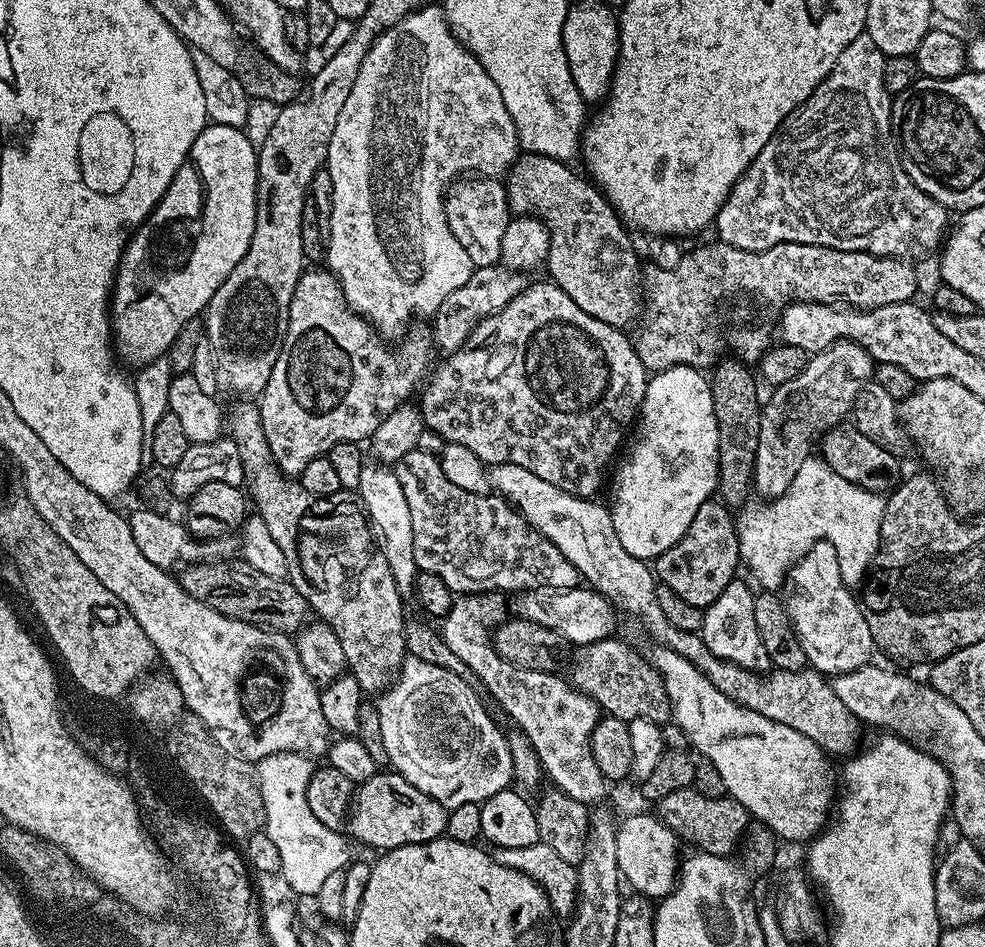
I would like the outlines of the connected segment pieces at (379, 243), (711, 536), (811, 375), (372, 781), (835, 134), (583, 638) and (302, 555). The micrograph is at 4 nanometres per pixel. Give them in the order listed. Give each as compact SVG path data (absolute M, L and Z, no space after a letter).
M421 6L403 16L392 28L388 28L376 37L366 58L362 58L358 74L350 86L350 94L346 97L346 106L342 106L342 114L338 114L334 134L330 134L326 171L330 174L330 182L334 186L334 202L330 210L330 222L326 226L326 268L339 282L348 307L364 317L385 341L393 342L392 340L398 339L403 334L404 327L411 322L412 316L431 317L440 309L447 296L454 294L454 290L458 290L458 286L462 286L474 271L470 254L462 250L462 242L454 238L446 222L444 213L446 189L461 174L479 174L484 178L503 177L516 161L517 155L516 127L510 118L510 110L506 110L506 102L502 102L502 94L498 86L494 86L494 78L486 74L476 55L456 39L439 7Z
M710 499L698 508L698 513L694 516L686 534L662 555L657 556L654 561L655 578L659 583L670 586L674 594L678 594L685 602L690 602L690 606L698 606L705 609L710 607L714 598L730 586L730 582L737 579L738 572L736 567L740 568L742 561L740 559L740 539L736 536L738 527L737 519L732 515L728 506L721 501Z
M840 340L815 353L798 378L790 378L790 382L771 389L772 397L767 397L760 414L758 454L752 475L755 491L760 491L765 501L777 500L786 492L802 462L813 455L824 433L851 413L854 398L873 376L872 355L854 342Z
M380 770L355 789L350 801L346 832L353 841L356 839L368 848L380 848L376 850L425 844L445 835L449 813L449 809L430 798L430 794L422 794L418 786L410 786L410 782L406 782L406 778L402 778L399 772Z
M867 34L854 38L842 54L838 54L838 62L834 62L834 70L820 83L810 94L810 98L800 108L795 108L789 116L784 119L780 131L762 146L758 158L745 170L740 180L732 187L732 192L726 198L726 202L718 210L714 221L714 229L718 235L719 243L729 244L735 248L741 248L747 252L761 252L770 246L779 244L817 244L823 248L833 248L843 252L869 252L875 256L895 256L897 258L913 258L912 256L924 256L927 252L935 253L941 247L946 236L946 229L949 227L949 209L939 204L930 194L918 190L914 182L906 174L906 170L900 161L898 145L894 139L892 130L892 93L886 90L886 82L882 82L882 70L884 69L885 54L878 50L874 38Z
M577 586L575 588L529 588L521 591L515 597L516 612L515 615L522 620L529 620L535 624L546 626L550 630L554 630L569 645L579 646L582 644L592 644L596 640L607 640L613 635L612 627L616 624L616 616L613 605L607 597L599 594L588 586Z
M240 402L230 416L230 438L238 446L238 454L242 457L244 467L244 484L247 495L254 505L255 511L266 522L266 527L274 537L274 542L282 549L288 567L287 579L306 598L309 609L316 612L323 623L328 624L338 634L338 642L342 642L342 654L347 671L358 682L361 693L379 694L390 687L392 681L404 665L404 613L405 601L402 599L394 574L390 574L390 566L382 554L376 536L372 533L372 525L368 522L368 514L364 505L351 491L341 490L333 496L310 494L299 482L293 482L285 476L270 454L270 446L266 442L266 434L262 430L260 409L255 403Z

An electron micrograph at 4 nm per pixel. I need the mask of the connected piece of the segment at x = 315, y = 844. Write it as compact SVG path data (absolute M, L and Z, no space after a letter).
M303 752L270 754L258 761L255 770L262 794L264 828L274 841L274 846L278 846L279 875L284 876L285 882L298 895L315 898L322 882L334 871L343 869L349 863L350 855L349 841L337 829L322 826L322 822L310 814L310 802L306 802L306 786L310 786L314 771L313 757Z

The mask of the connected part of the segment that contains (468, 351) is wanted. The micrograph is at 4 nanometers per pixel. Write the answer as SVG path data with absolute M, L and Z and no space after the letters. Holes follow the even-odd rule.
M551 282L529 283L524 291L519 292L505 308L498 310L492 316L487 316L482 323L477 324L468 336L468 340L445 359L448 361L437 370L436 377L429 382L428 389L424 392L424 401L419 401L418 407L424 413L425 421L430 422L431 427L436 427L434 428L435 435L439 436L441 441L466 446L466 449L472 450L485 465L522 466L526 470L530 470L530 474L538 474L538 478L546 478L546 482L554 482L554 486L558 486L572 495L595 497L597 495L595 492L599 490L600 483L604 480L604 471L607 470L612 455L616 451L618 451L617 453L621 451L622 445L637 419L640 403L646 394L646 386L650 379L644 363L638 358L633 341L629 337L627 340L624 335L625 333L621 329L586 314L586 310L582 310L582 306L577 306L570 299L570 294L563 292L557 284ZM435 412L442 414L438 418L434 418Z

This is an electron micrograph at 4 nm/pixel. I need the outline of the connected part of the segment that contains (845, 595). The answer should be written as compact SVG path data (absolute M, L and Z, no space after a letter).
M819 540L810 548L806 555L799 560L788 572L788 583L786 591L788 590L788 596L785 595L784 601L787 606L787 614L791 620L791 624L794 626L796 637L799 640L799 644L802 646L803 653L806 654L808 664L821 675L833 676L838 673L849 673L852 670L858 670L866 663L869 663L873 659L873 652L876 651L875 643L875 631L872 622L867 617L867 613L863 609L863 605L859 602L859 599L854 598L853 594L844 586L840 584L843 582L843 565L838 562L838 554L835 550L832 542L826 542L825 540Z

